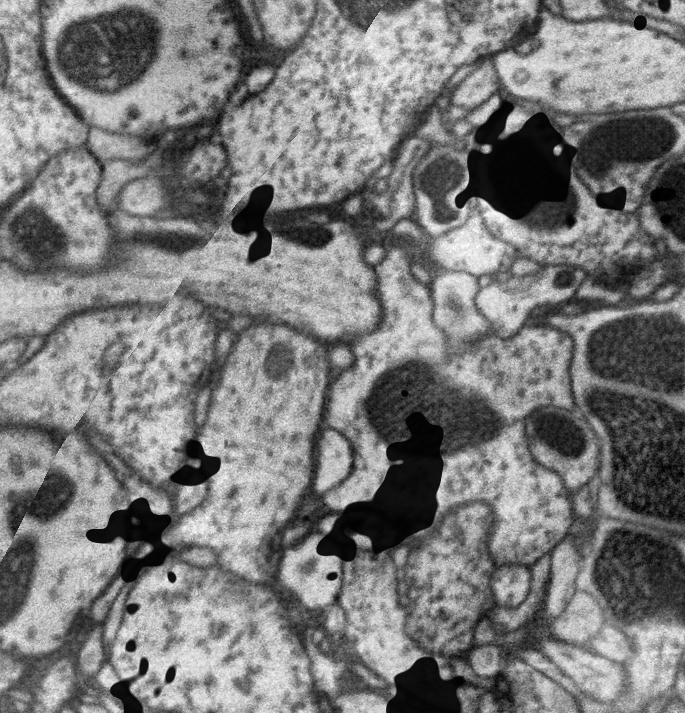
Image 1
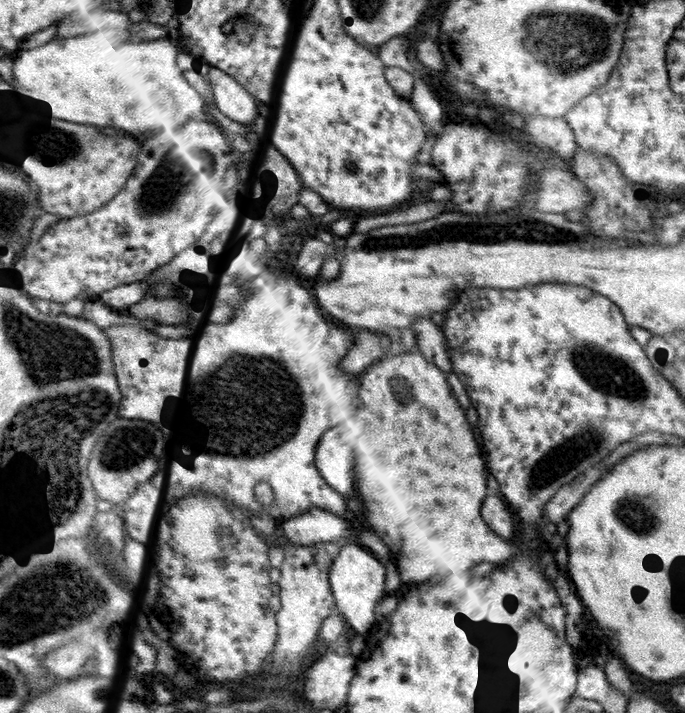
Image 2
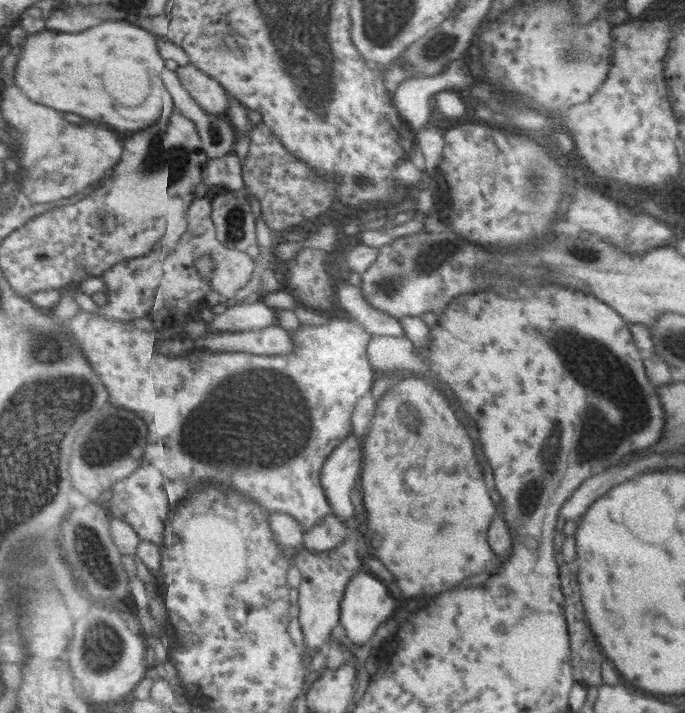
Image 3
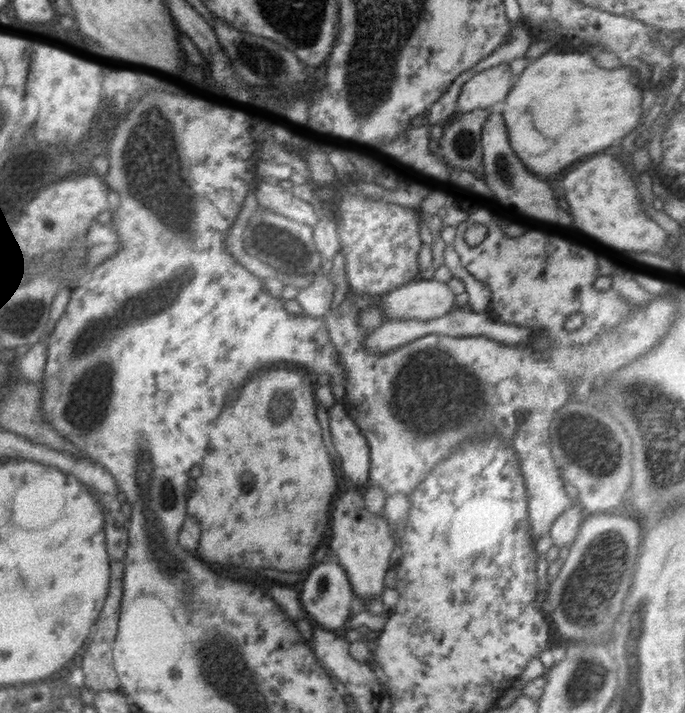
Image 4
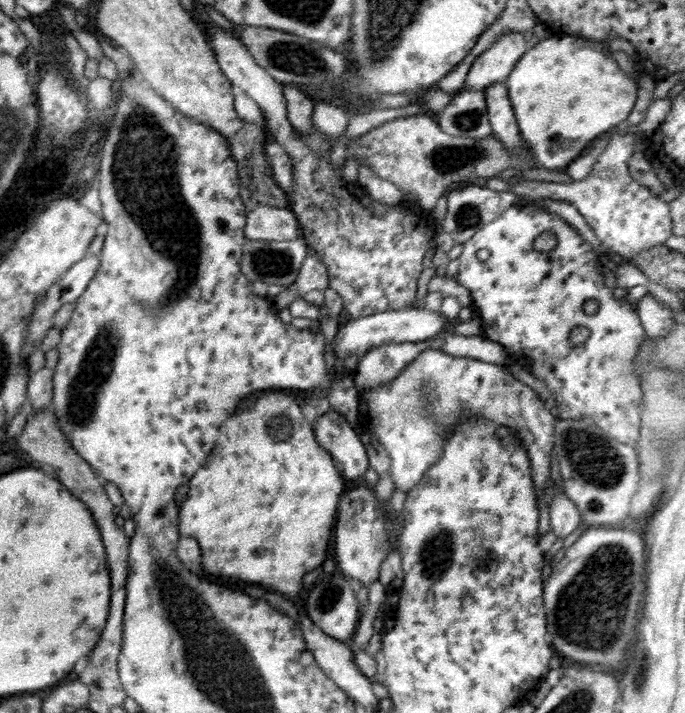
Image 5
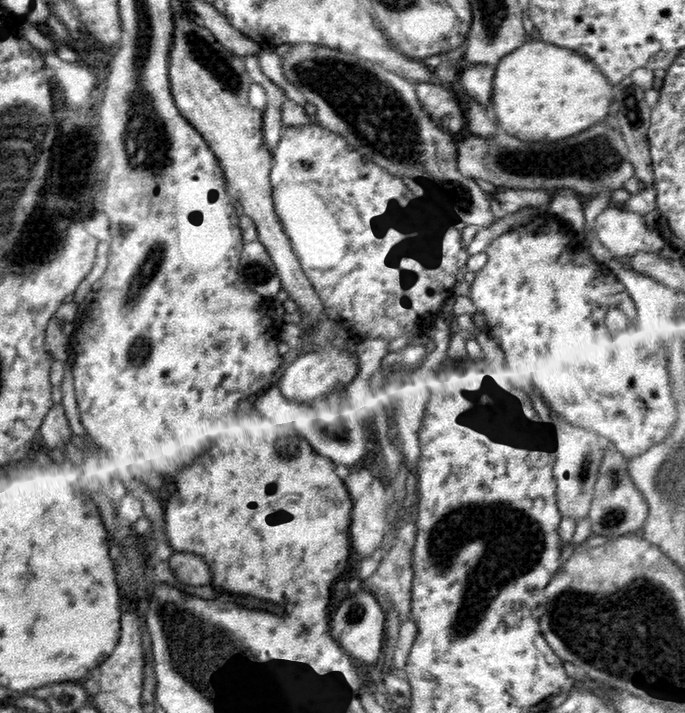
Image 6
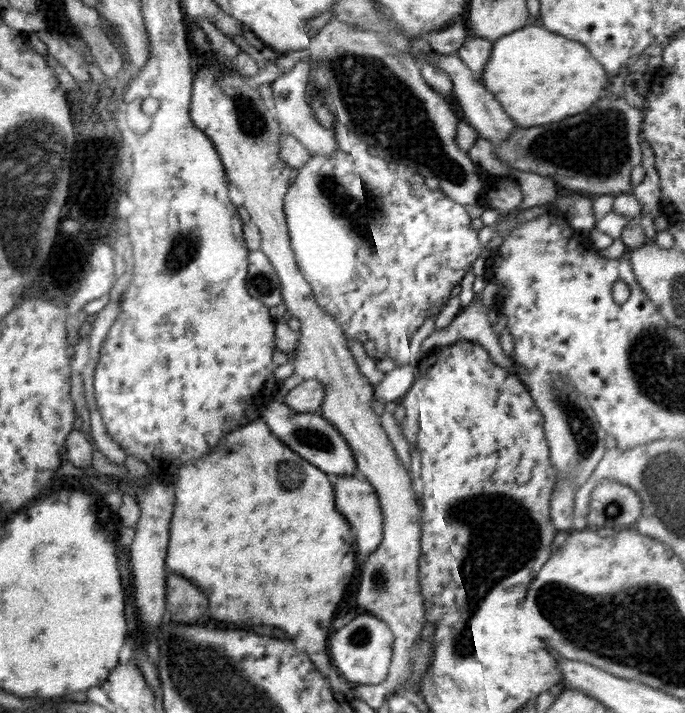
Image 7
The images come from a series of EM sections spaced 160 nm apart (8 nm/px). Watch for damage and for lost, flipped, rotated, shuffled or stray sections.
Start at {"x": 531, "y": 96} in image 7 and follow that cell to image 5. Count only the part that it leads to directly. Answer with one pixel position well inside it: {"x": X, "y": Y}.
{"x": 566, "y": 90}

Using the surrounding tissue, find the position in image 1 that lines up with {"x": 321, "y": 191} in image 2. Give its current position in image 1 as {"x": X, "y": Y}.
{"x": 356, "y": 179}

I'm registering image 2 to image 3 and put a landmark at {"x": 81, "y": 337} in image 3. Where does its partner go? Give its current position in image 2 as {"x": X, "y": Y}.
{"x": 89, "y": 347}

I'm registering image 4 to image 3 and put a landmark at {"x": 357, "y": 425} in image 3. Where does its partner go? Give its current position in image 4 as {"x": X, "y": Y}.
{"x": 331, "y": 403}

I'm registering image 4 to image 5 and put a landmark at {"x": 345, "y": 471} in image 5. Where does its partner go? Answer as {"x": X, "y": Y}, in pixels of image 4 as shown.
{"x": 348, "y": 463}

